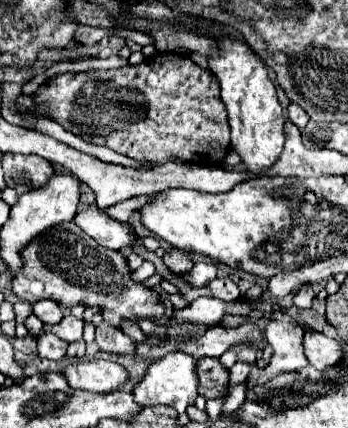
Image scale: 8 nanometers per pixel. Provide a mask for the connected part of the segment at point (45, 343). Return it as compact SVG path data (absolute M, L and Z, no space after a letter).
M41 334L39 336L39 356L47 360L61 360L67 350L67 342L57 338L55 334Z

